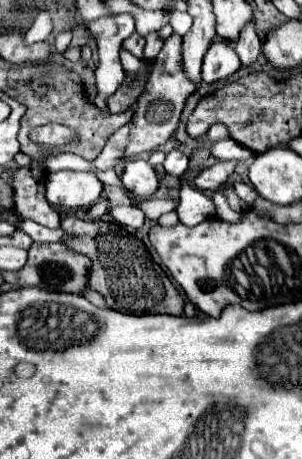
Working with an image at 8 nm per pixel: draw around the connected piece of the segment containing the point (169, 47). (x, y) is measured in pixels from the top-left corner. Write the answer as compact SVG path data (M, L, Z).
M173 33L165 41L165 45L163 45L163 49L155 61L157 63L151 67L143 95L133 105L133 111L135 111L133 119L111 135L111 139L103 147L101 155L93 161L97 169L101 169L101 171L113 169L123 159L131 159L137 153L155 151L155 147L163 145L173 135L173 131L177 129L179 117L181 117L183 107L187 103L187 97L195 93L195 85L185 77L185 73L181 69L181 35Z

